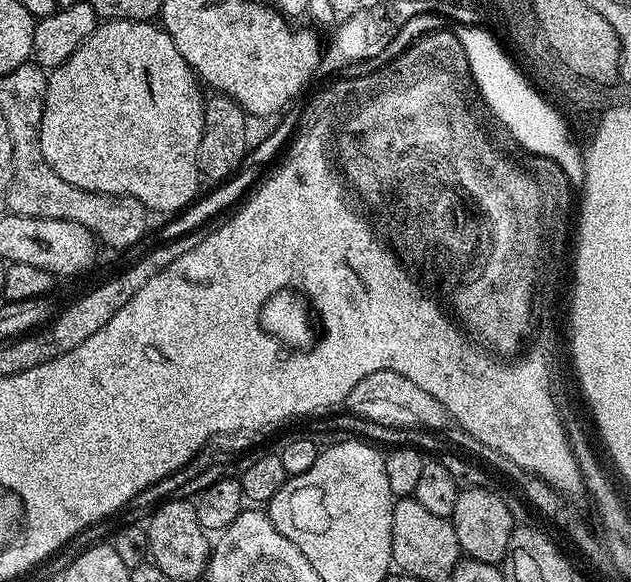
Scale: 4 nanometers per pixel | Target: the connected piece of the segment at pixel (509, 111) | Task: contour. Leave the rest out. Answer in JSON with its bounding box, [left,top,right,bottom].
[456,26,588,188]

